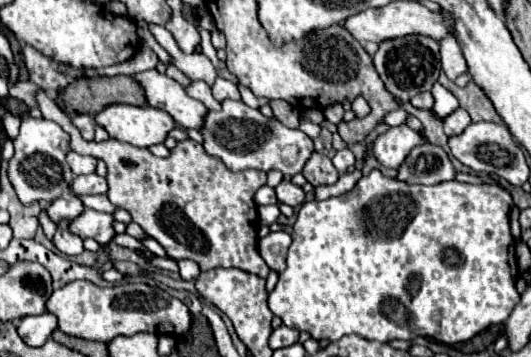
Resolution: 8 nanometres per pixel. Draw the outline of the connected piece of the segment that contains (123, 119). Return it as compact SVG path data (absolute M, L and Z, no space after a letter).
M110 105L96 115L96 123L102 125L110 137L134 147L164 143L168 133L176 127L176 121L166 111L150 105Z

